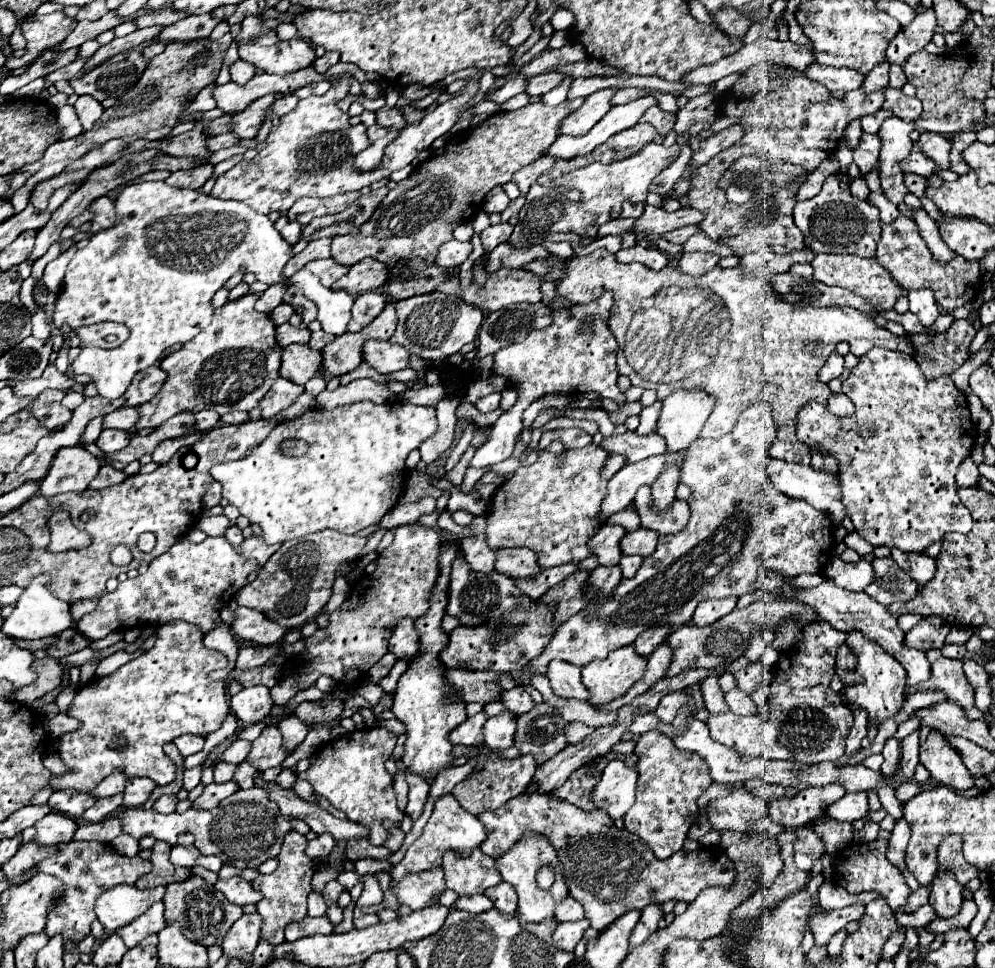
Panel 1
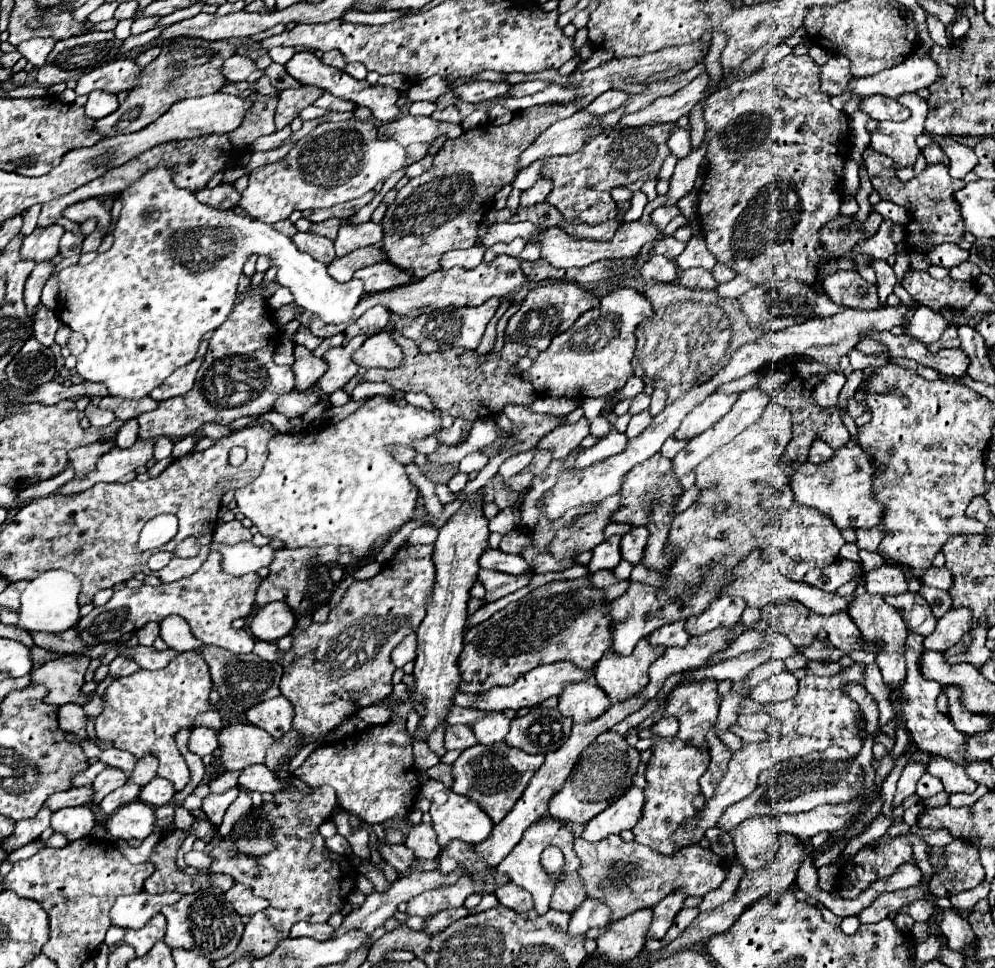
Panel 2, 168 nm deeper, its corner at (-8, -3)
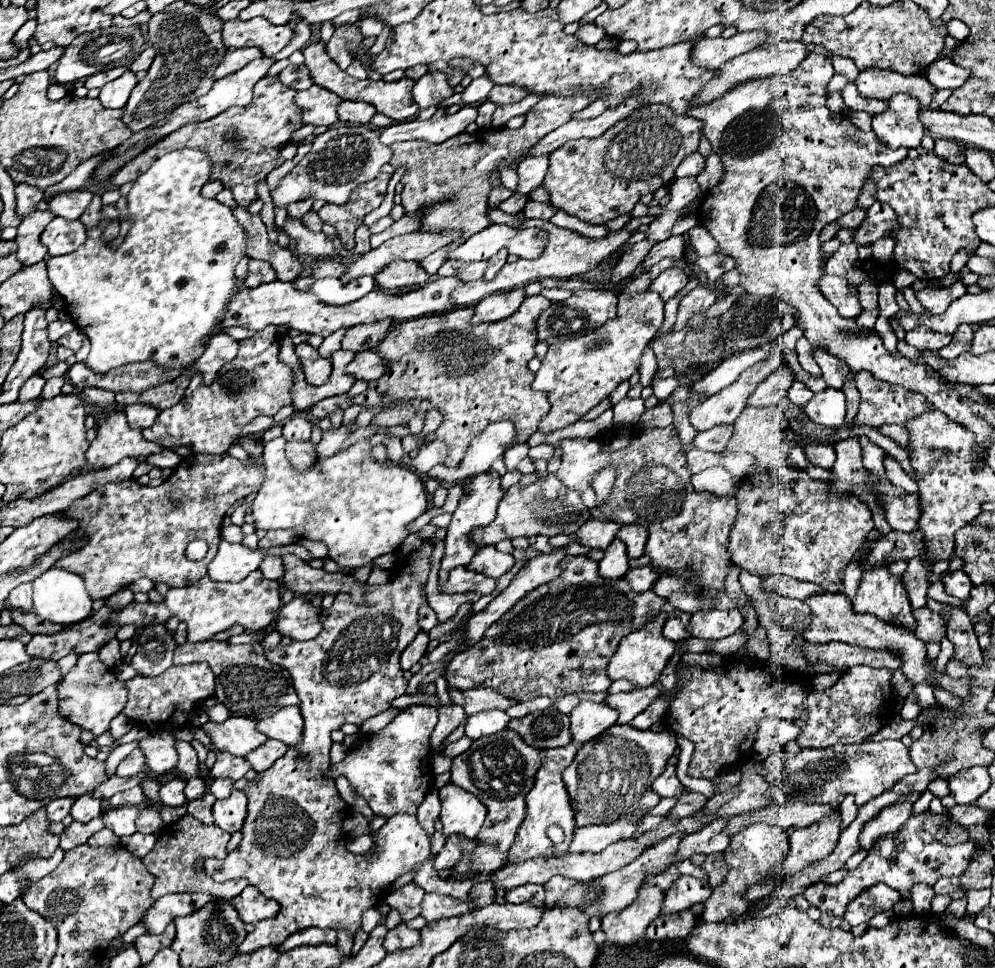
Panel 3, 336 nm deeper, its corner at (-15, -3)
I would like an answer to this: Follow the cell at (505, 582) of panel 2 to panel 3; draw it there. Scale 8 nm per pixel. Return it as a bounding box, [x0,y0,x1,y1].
[440,567,496,595]

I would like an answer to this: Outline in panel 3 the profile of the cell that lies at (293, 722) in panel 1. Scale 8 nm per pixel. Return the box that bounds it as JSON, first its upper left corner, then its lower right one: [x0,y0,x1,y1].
[244,741,288,771]

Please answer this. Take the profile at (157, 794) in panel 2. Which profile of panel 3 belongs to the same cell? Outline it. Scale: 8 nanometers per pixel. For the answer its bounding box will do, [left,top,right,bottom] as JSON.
[160,777,186,807]

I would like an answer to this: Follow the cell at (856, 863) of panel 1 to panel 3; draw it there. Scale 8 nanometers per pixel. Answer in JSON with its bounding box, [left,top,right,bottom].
[804,809,978,917]

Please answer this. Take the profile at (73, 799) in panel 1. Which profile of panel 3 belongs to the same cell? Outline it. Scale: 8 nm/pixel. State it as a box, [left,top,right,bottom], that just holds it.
[116,749,146,777]

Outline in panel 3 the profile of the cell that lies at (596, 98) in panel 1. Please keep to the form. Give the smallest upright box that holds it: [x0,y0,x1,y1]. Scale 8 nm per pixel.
[516,157,548,195]

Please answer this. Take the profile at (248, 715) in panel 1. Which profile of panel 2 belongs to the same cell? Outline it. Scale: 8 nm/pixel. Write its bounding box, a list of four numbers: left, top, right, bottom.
[247,695,293,739]

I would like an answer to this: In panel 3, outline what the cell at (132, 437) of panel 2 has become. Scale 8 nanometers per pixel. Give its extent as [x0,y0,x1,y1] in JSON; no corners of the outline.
[124,403,160,429]

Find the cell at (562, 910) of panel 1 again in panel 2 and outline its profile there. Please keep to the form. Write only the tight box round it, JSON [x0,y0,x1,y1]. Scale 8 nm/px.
[551,875,587,913]

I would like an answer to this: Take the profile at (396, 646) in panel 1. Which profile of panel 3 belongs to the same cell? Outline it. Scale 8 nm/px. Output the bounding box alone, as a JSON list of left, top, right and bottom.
[400,631,430,671]

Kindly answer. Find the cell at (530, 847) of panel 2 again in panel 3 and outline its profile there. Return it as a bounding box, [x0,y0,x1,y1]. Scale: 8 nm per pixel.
[508,741,578,863]

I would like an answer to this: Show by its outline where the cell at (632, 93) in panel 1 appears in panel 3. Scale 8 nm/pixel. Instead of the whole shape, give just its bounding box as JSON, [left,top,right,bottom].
[572,99,606,119]

